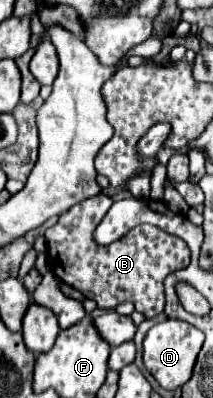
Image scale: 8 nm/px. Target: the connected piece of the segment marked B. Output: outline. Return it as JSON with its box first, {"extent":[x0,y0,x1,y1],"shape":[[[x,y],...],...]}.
{"extent":[44,194,190,318],"shape":[[[98,194],[66,210],[44,234],[48,242],[48,268],[58,280],[94,300],[98,308],[112,310],[122,302],[132,302],[146,318],[154,318],[164,310],[164,278],[190,264],[190,250],[182,238],[170,236],[152,224],[140,224],[108,246],[96,244],[92,234],[110,206],[112,198]]]}

